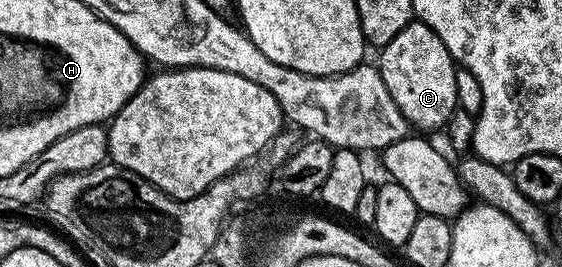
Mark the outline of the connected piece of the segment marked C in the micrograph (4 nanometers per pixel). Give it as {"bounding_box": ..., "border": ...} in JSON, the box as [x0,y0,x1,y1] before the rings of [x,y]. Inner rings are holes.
{"bounding_box":[376,20,459,130],"border":[[[411,20],[403,30],[396,32],[396,36],[392,36],[392,40],[388,40],[386,46],[381,47],[379,54],[382,55],[376,60],[376,67],[381,72],[384,84],[387,85],[397,108],[400,108],[409,125],[414,128],[419,126],[422,130],[440,129],[453,116],[454,110],[456,111],[459,105],[456,63],[450,54],[449,46],[444,44],[444,40],[440,40],[440,36],[436,36],[436,32],[432,32],[432,28],[417,20]]]}

